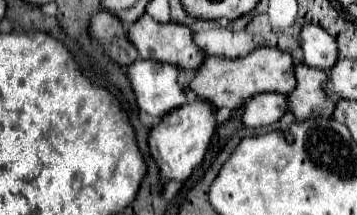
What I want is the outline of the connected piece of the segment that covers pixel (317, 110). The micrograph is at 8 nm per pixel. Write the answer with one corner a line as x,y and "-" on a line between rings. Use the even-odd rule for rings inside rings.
299,63
295,67
297,87
293,93
287,95
291,101
291,113
297,119
311,119
311,117
331,117
335,109
335,101
325,93
327,73
309,65

